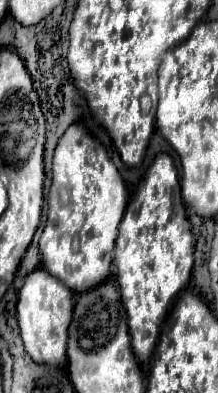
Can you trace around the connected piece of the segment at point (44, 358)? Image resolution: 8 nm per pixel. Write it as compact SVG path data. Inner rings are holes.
M35 269L25 277L17 301L17 319L21 327L21 339L25 351L35 363L55 363L61 365L67 359L67 327L73 315L73 293L67 285L61 285L57 277L49 275L45 269Z

